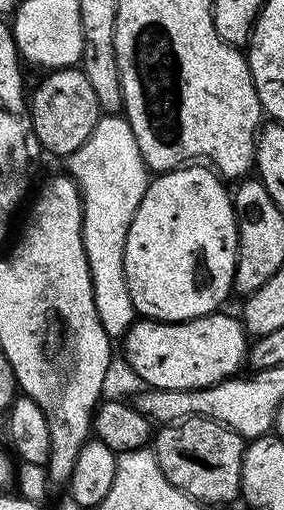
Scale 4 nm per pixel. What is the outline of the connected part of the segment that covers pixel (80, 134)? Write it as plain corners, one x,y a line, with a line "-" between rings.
80,67
55,69
46,72
42,77
45,78
38,83
37,90
34,93
32,90
31,100
28,102
29,117
33,121
33,130
42,150
46,154
54,153
55,156
61,157
61,159
67,159
75,151
79,151
79,147
83,147
83,143
87,143
91,131
95,131
95,123
103,115
103,110
99,99
95,99
95,91
91,88
87,75

